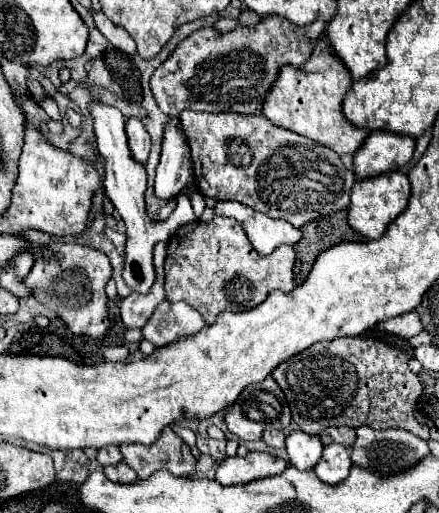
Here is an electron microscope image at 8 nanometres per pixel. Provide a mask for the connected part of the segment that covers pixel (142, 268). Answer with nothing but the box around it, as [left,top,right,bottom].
[89,102,199,294]

